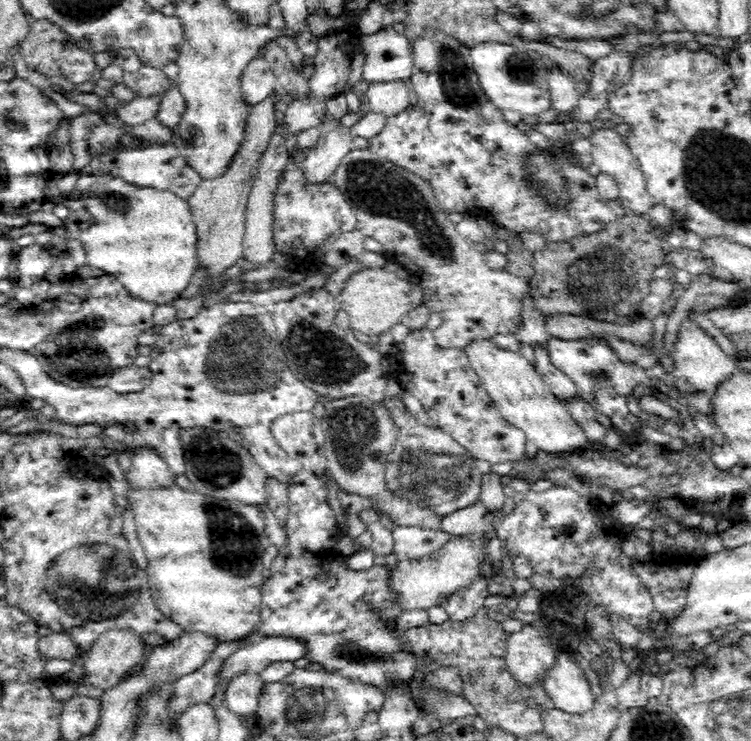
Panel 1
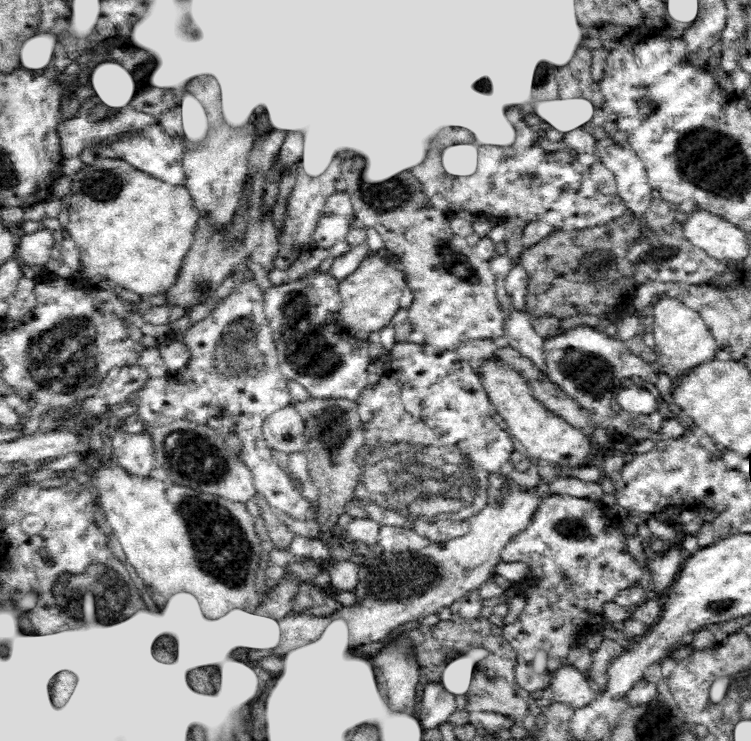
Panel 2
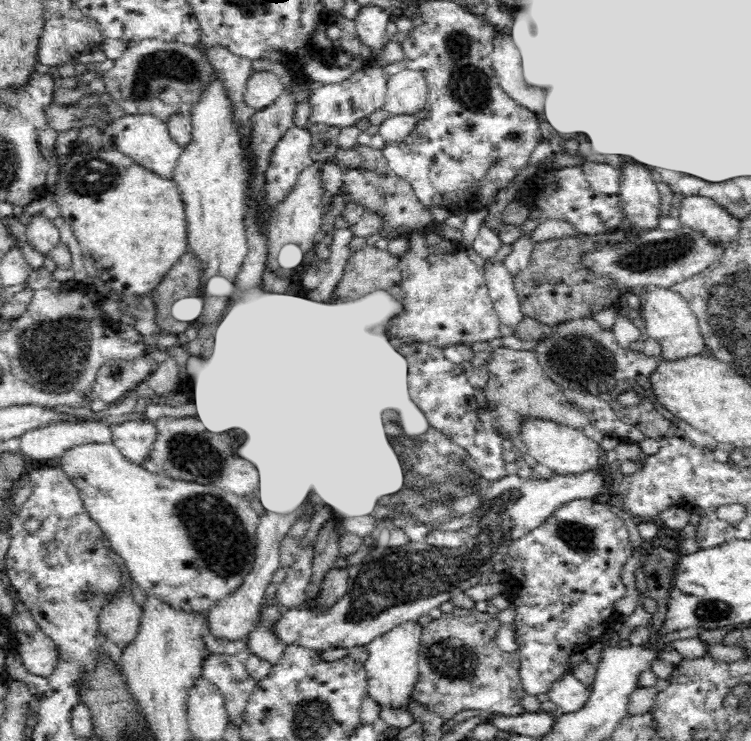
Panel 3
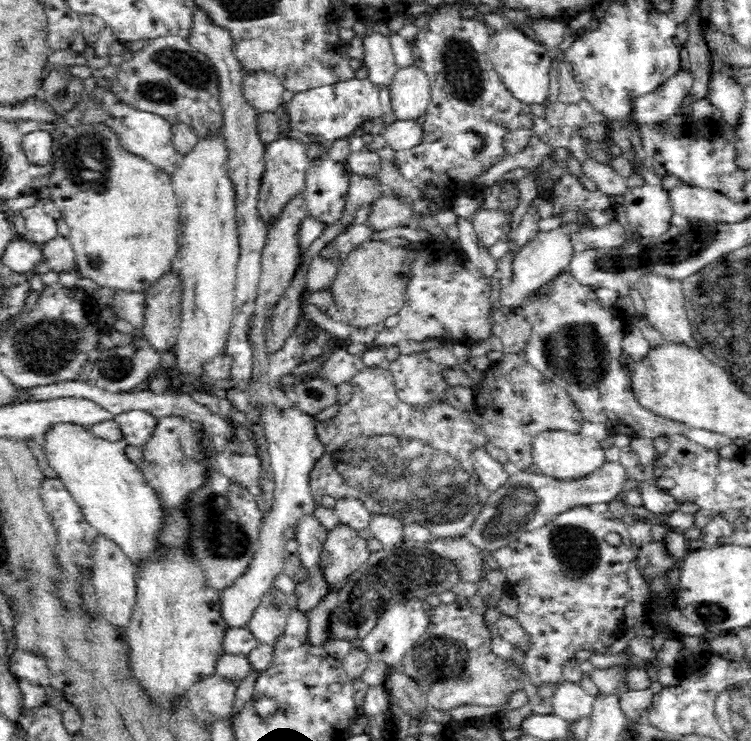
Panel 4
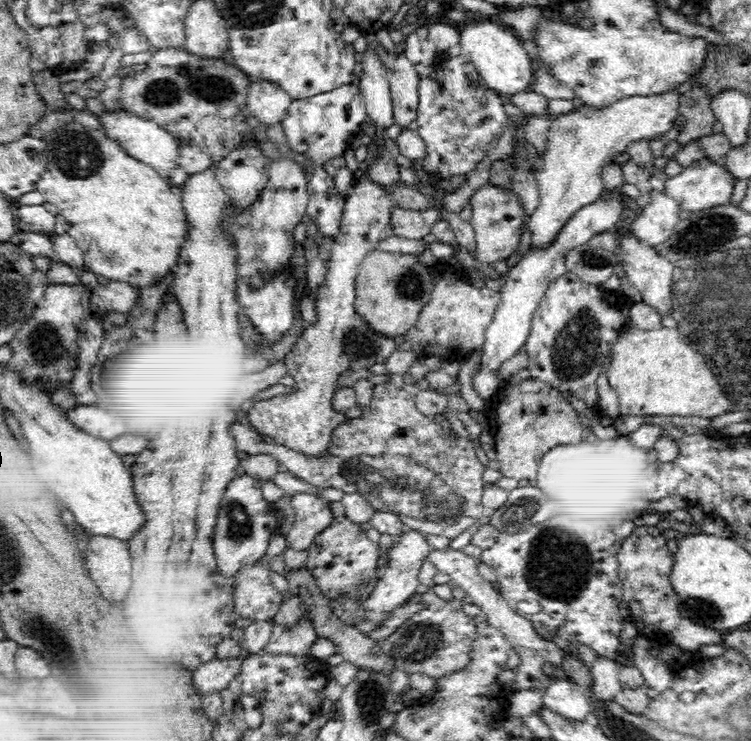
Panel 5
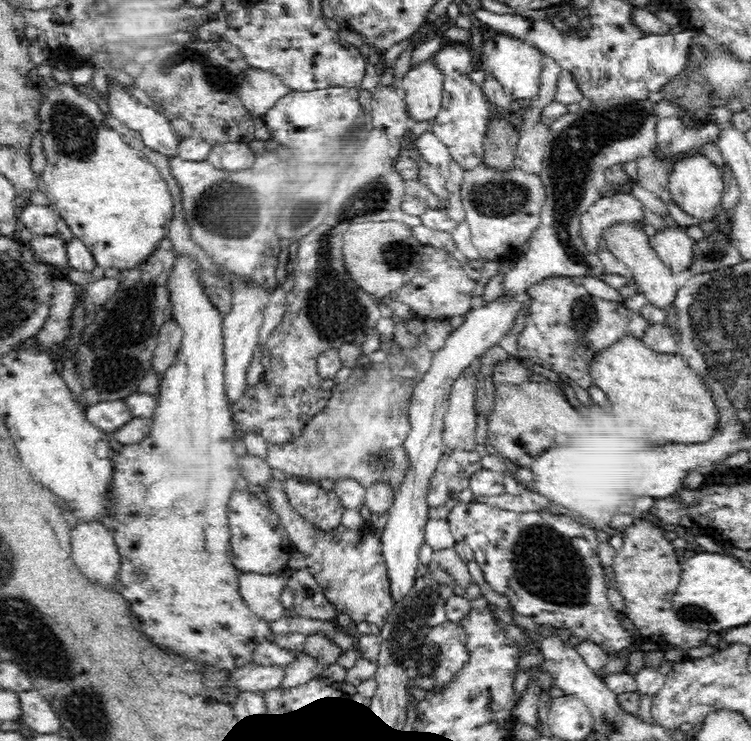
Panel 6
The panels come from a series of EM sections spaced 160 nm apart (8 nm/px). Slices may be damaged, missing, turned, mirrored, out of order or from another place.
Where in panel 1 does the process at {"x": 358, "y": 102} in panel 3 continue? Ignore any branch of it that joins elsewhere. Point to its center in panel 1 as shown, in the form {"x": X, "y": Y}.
{"x": 388, "y": 56}

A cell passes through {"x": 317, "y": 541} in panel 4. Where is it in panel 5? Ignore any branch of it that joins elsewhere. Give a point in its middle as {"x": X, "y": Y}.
{"x": 313, "y": 514}

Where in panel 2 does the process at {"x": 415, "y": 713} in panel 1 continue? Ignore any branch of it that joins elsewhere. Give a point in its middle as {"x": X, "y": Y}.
{"x": 397, "y": 697}

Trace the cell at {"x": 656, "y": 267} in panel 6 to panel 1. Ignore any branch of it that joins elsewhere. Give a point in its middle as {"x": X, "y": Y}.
{"x": 701, "y": 365}

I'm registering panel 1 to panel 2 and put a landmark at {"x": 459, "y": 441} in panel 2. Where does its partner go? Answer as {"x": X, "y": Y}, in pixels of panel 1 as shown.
{"x": 464, "y": 438}

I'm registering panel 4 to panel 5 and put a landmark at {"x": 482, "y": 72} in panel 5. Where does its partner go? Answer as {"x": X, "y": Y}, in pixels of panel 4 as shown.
{"x": 505, "y": 75}

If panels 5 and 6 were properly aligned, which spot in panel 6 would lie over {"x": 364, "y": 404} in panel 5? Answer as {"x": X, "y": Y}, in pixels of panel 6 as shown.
{"x": 341, "y": 378}

